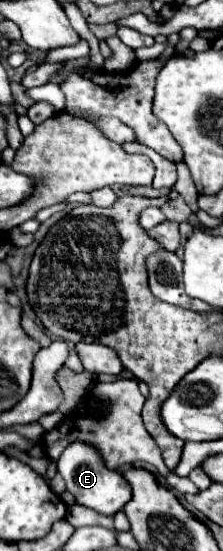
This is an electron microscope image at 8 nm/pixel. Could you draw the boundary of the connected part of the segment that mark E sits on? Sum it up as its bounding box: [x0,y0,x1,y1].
[57,443,131,515]

